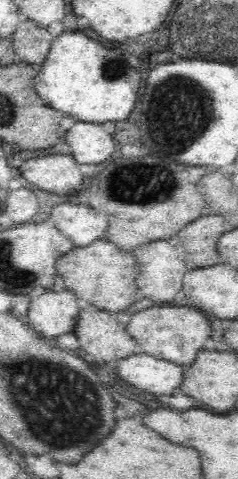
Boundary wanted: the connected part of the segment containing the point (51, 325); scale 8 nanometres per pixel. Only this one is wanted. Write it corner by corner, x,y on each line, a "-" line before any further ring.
71,290
44,291
30,301
26,321
38,334
51,339
73,332
79,311

